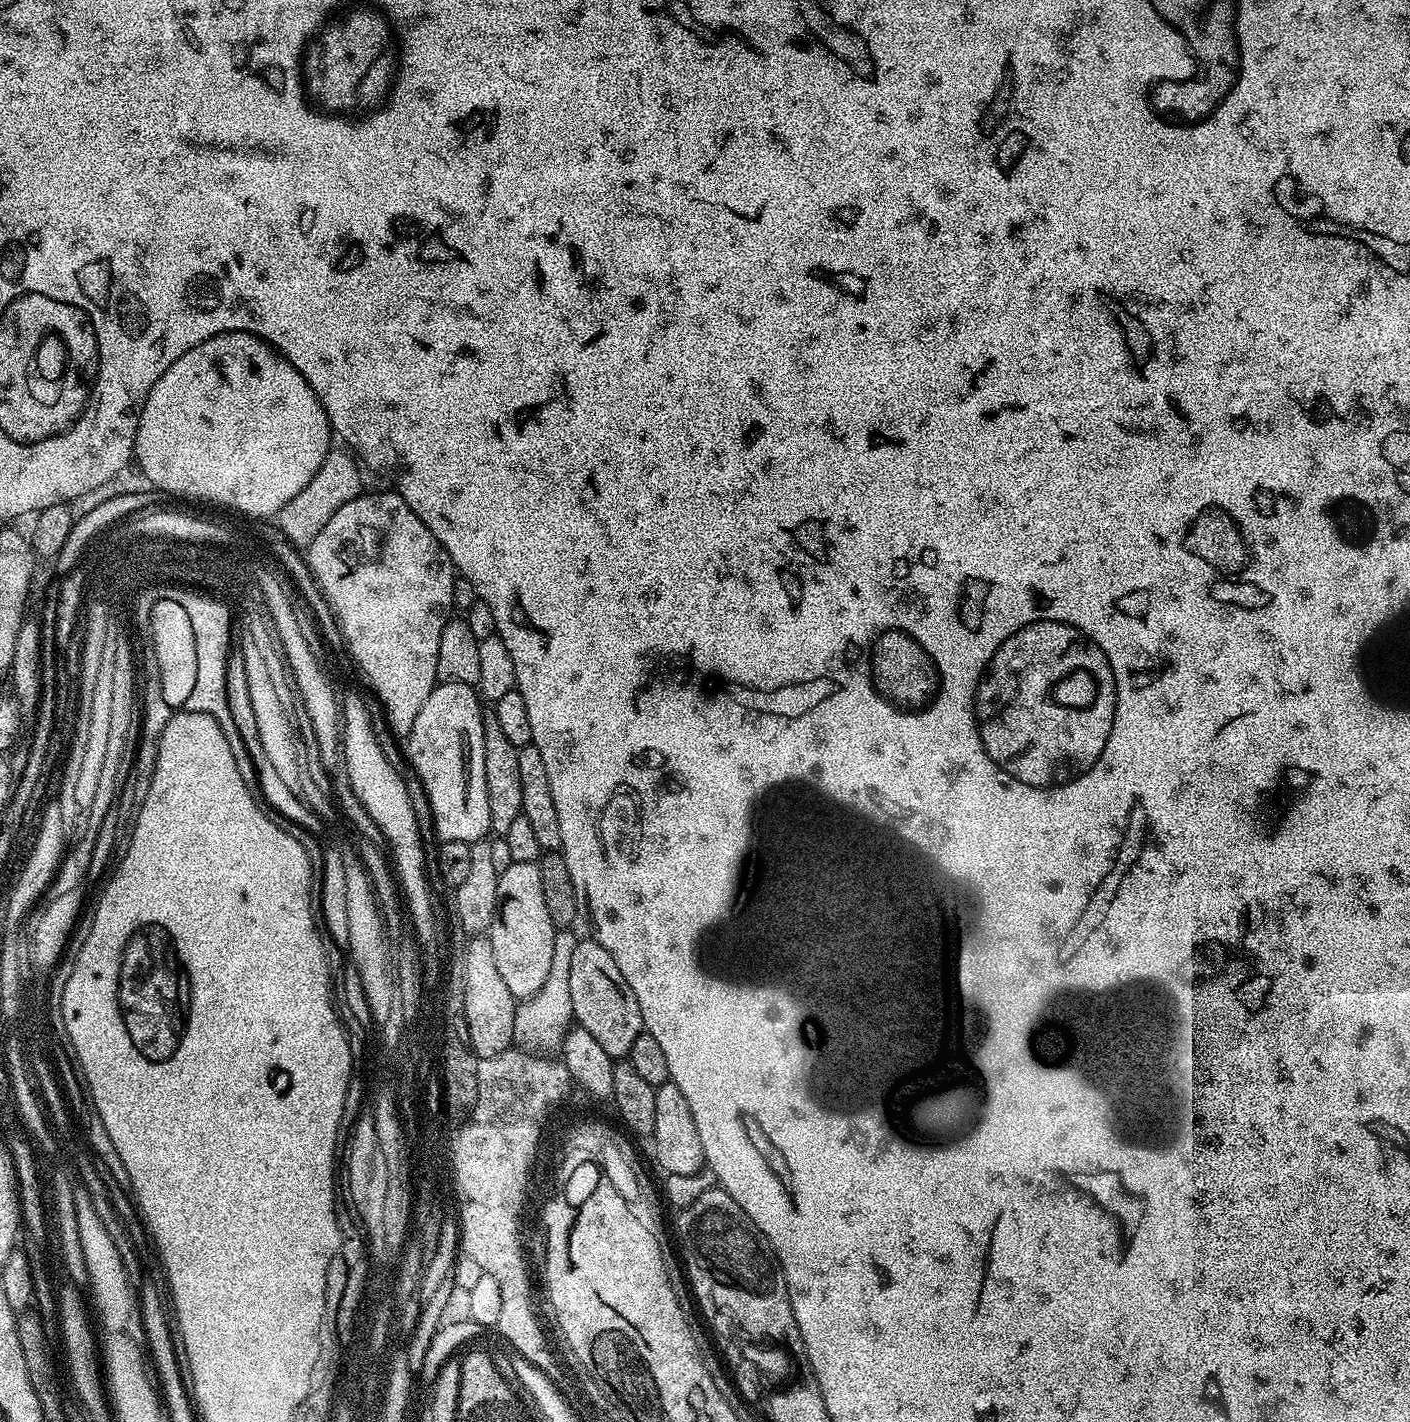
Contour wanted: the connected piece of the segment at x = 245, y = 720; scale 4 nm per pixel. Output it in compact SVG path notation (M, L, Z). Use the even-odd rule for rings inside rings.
M238 646L232 648L232 653L230 651L227 653L226 663L222 668L222 700L230 710L230 718L234 722L234 727L238 729L242 742L246 742L246 750L254 762L256 773L260 779L264 801L266 801L270 808L278 810L278 814L286 814L286 818L298 822L298 826L302 826L308 832L323 833L325 821L313 813L311 809L305 807L299 796L290 794L289 788L281 781L277 771L274 770L269 759L266 758L261 739L258 736L257 719L254 718L253 703L250 702L249 687L246 686L246 669L243 662L242 650Z

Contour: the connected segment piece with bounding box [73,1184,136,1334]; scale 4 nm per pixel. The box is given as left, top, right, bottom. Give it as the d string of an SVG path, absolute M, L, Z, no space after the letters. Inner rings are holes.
M78 1184L73 1187L73 1192L78 1238L88 1274L88 1290L92 1292L94 1306L103 1326L107 1329L106 1332L110 1334L114 1332L125 1333L132 1320L132 1312L134 1310L135 1313L136 1310L134 1294L132 1298L132 1281L122 1266L115 1237L108 1232L87 1190Z

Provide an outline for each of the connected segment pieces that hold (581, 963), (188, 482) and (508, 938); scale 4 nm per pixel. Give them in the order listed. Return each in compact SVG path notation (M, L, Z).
M595 938L577 939L574 946L574 954L570 957L570 1002L575 1023L590 1030L602 1050L613 1058L627 1057L630 1046L634 1046L634 1038L644 1031L642 1010L638 1010L634 990L630 990L626 978L622 978L622 970L614 966L610 950Z
M219 332L219 334L218 334L218 335L216 335L216 336L215 336L215 337L214 337L214 338L210 338L210 339L209 339L209 340L207 340L207 341L206 341L206 342L202 342L202 343L201 343L201 344L199 344L199 345L198 345L198 346L194 346L194 347L193 347L193 348L191 348L191 349L190 349L190 350L186 350L186 351L185 351L185 352L184 352L184 353L183 353L183 354L182 354L182 358L178 358L178 362L174 362L174 366L170 366L170 370L166 370L166 374L162 374L162 378L158 378L158 382L154 382L154 386L153 386L153 387L152 387L152 389L151 389L151 390L150 390L150 394L149 394L149 395L148 395L148 397L147 397L147 398L146 398L146 402L145 402L145 403L144 403L144 408L143 408L143 410L142 410L142 411L140 411L140 425L139 425L139 426L138 426L138 430L137 430L137 431L136 431L136 450L135 450L135 453L134 453L134 456L135 456L135 459L136 459L136 460L137 460L137 461L138 461L138 464L139 464L139 460L140 460L140 468L141 468L141 470L142 470L142 471L144 471L144 476L145 476L145 478L146 478L146 479L148 479L148 480L149 480L149 482L150 482L150 483L152 483L152 484L157 484L157 486L158 486L158 487L160 487L160 488L161 488L161 490L162 490L162 491L164 491L164 492L177 492L177 494L178 494L178 495L180 495L180 496L197 496L197 498L198 498L198 499L199 499L199 500L198 500L198 501L200 501L200 502L209 502L209 501L210 501L210 500L212 500L212 499L213 499L213 500L215 500L215 501L228 501L228 505L229 505L229 506L238 506L238 507L240 507L240 508L248 508L248 513L250 513L250 515L252 515L252 516L253 516L253 517L254 517L254 518L272 518L272 517L275 517L275 514L276 514L276 512L277 512L277 511L278 511L278 510L282 510L282 506L286 506L286 502L290 502L290 498L294 498L294 494L298 494L298 493L299 493L299 492L300 492L300 491L301 491L301 490L303 490L303 488L304 488L304 487L305 487L305 486L306 486L306 482L310 482L310 478L314 478L314 474L318 474L318 470L319 470L319 469L320 469L320 467L321 467L321 466L322 466L322 462L323 462L323 461L324 461L324 459L325 459L325 458L326 458L326 457L327 457L327 456L328 456L328 453L329 453L329 451L330 451L330 449L331 449L331 448L332 448L332 447L333 447L333 444L332 444L332 440L333 440L333 441L334 441L334 433L333 433L333 430L332 430L332 425L331 425L331 424L329 424L329 422L328 422L328 416L327 416L327 415L326 415L326 413L325 413L325 412L324 412L324 408L323 408L323 406L321 406L321 404L320 404L320 399L318 399L318 398L317 398L317 396L316 396L316 395L315 395L315 394L314 394L314 390L310 390L310 386L309 386L309 385L308 385L308 383L307 383L307 382L306 382L306 378L302 378L302 374L298 374L298 370L294 370L294 366L293 366L293 365L292 365L292 363L290 363L290 361L288 361L288 359L287 359L287 358L286 358L286 357L284 357L284 356L282 356L282 355L280 355L280 353L279 353L279 352L277 352L277 351L276 351L276 349L275 349L275 348L273 348L273 347L272 347L272 345L270 345L270 344L267 344L267 342L266 342L266 341L265 341L265 340L261 340L261 339L260 339L260 337L259 337L259 336L251 336L251 334L250 334L250 333L248 333L248 332Z
M512 863L509 868L499 872L496 917L492 920L487 938L494 946L494 958L498 961L498 970L502 974L502 979L506 981L510 994L514 994L517 1001L529 1000L531 996L538 994L538 990L542 990L542 982L546 982L550 974L550 962L554 958L554 938L557 931L556 923L550 918L550 910L546 910L546 894L542 890L539 863Z

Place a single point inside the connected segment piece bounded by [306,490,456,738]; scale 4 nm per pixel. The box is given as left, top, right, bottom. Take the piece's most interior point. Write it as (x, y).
(387, 580)

